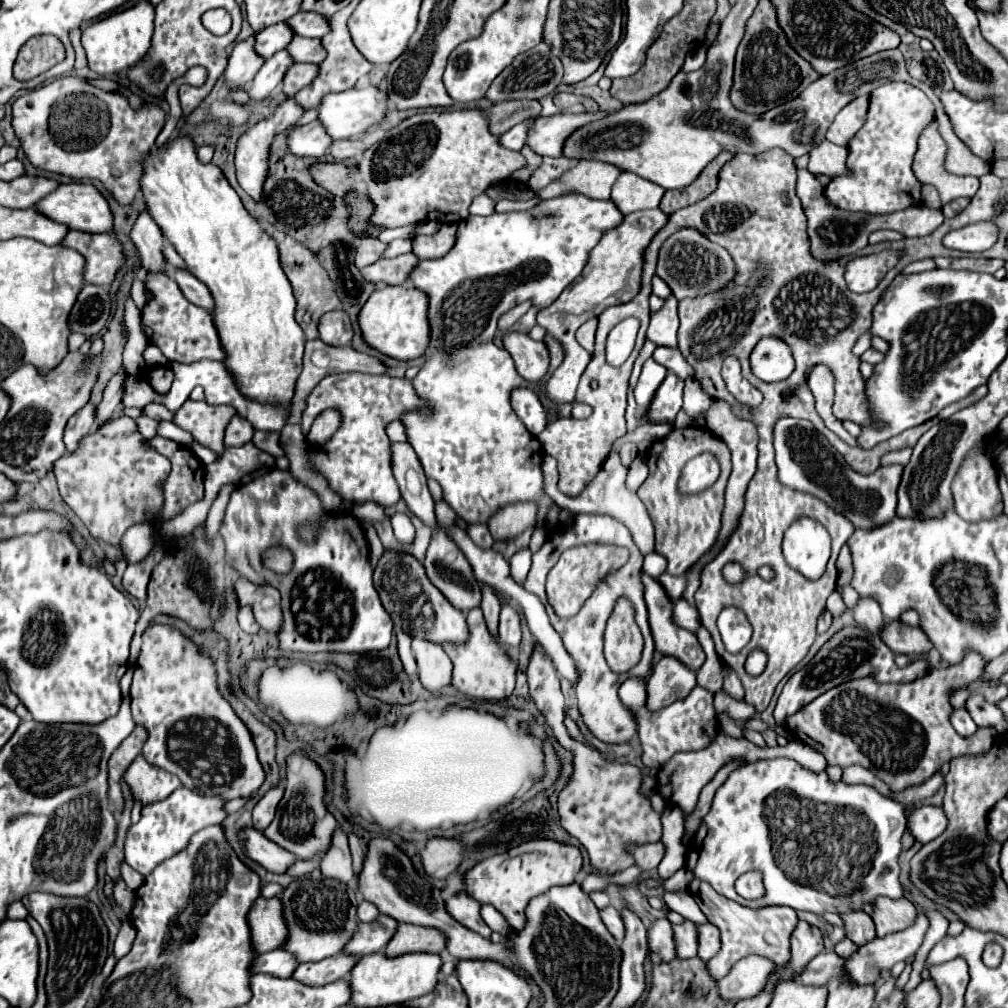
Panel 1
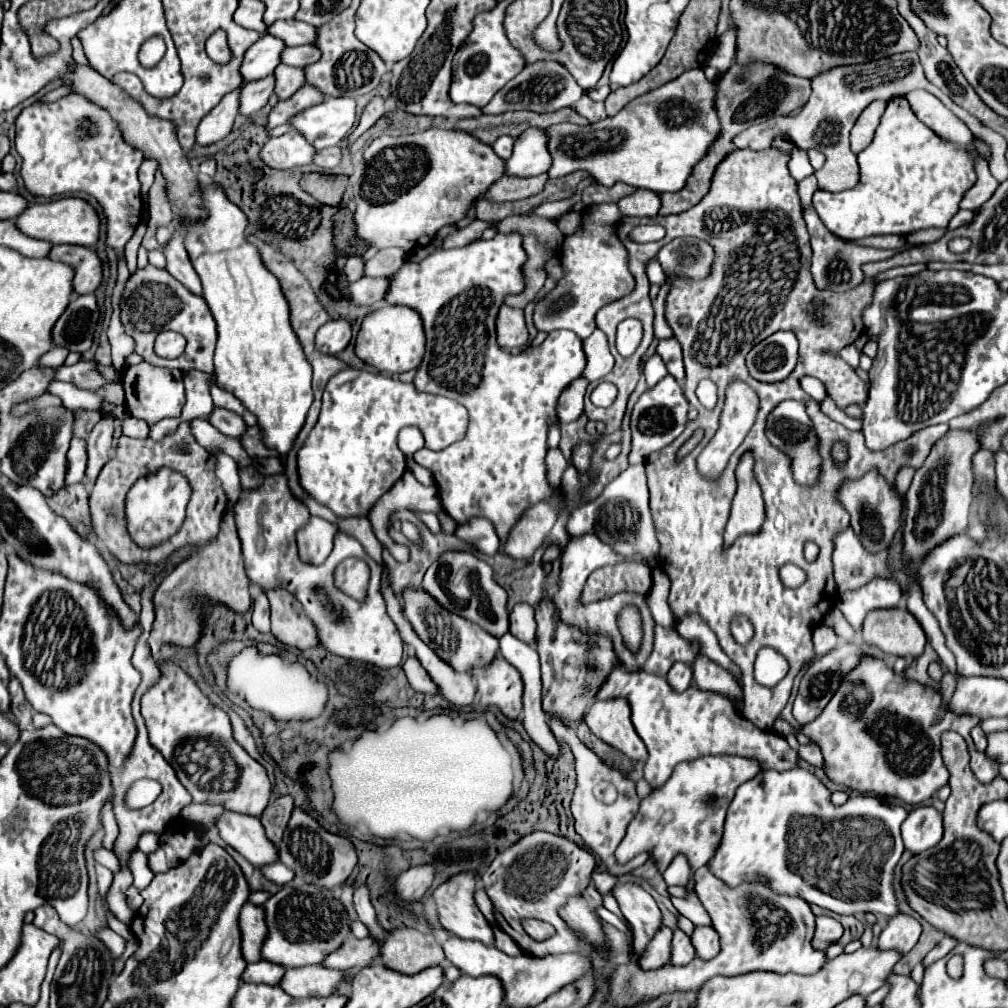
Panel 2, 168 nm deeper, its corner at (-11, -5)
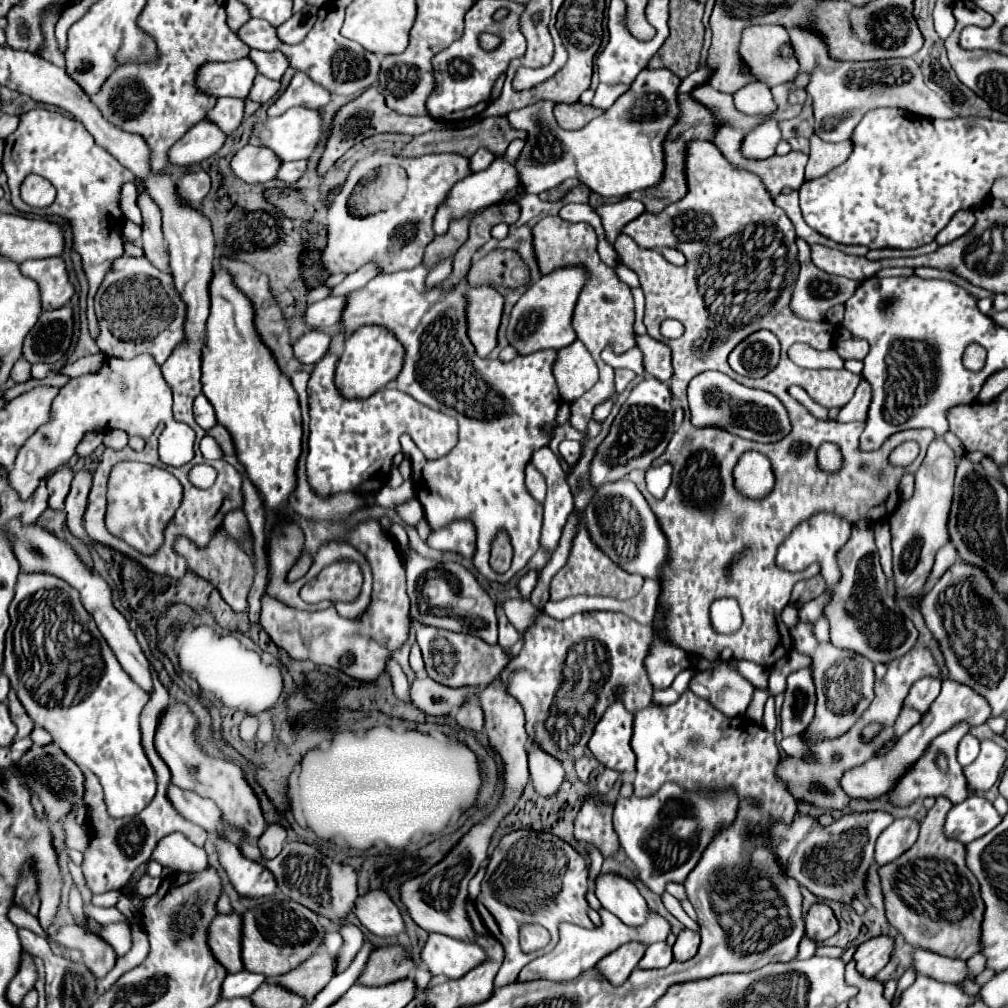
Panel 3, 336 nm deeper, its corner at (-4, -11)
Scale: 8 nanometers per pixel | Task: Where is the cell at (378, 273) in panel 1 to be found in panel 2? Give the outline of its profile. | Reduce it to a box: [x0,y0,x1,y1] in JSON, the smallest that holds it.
[350,277,388,309]

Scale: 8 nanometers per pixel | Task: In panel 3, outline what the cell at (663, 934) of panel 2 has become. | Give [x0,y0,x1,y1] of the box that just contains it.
[595,943,647,987]

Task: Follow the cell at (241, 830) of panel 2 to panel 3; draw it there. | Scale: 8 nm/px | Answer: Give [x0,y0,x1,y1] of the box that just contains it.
[167,783,243,841]

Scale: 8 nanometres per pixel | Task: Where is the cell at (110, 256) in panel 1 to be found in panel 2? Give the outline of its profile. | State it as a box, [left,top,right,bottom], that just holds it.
[50,245,102,295]

